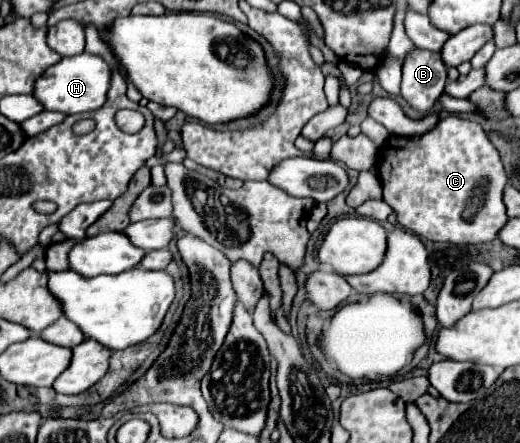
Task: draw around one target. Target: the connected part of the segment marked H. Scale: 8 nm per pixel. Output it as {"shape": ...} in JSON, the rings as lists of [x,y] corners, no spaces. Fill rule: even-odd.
{"shape":[[[81,52],[77,56],[63,58],[59,64],[47,68],[43,76],[35,82],[33,96],[45,106],[45,110],[55,110],[63,114],[79,114],[87,110],[97,110],[107,100],[107,90],[111,86],[111,66],[95,54]]]}

